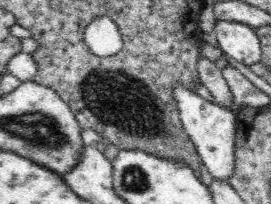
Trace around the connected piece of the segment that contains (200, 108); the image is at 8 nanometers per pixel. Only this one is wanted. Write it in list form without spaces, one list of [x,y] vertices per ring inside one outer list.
[[[175,87],[174,92],[174,100],[179,105],[179,116],[185,133],[193,141],[202,164],[207,167],[213,179],[228,183],[229,177],[234,171],[237,135],[236,116],[230,110],[204,100],[197,93],[186,90],[185,87]]]

